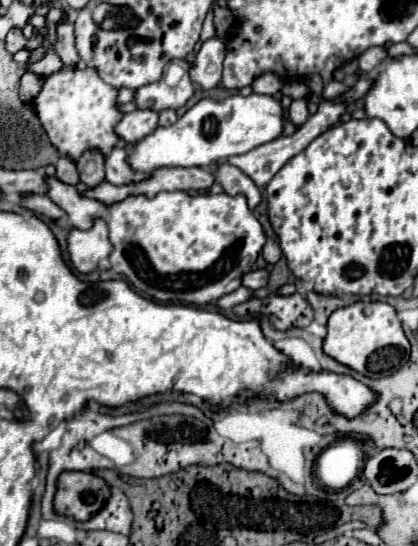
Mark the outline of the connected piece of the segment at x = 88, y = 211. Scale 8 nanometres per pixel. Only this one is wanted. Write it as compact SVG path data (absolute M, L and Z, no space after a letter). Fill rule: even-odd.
M45 177L47 183L47 197L57 203L71 219L77 229L89 229L93 217L109 217L107 207L99 201L81 197L73 185L59 181L57 177Z

